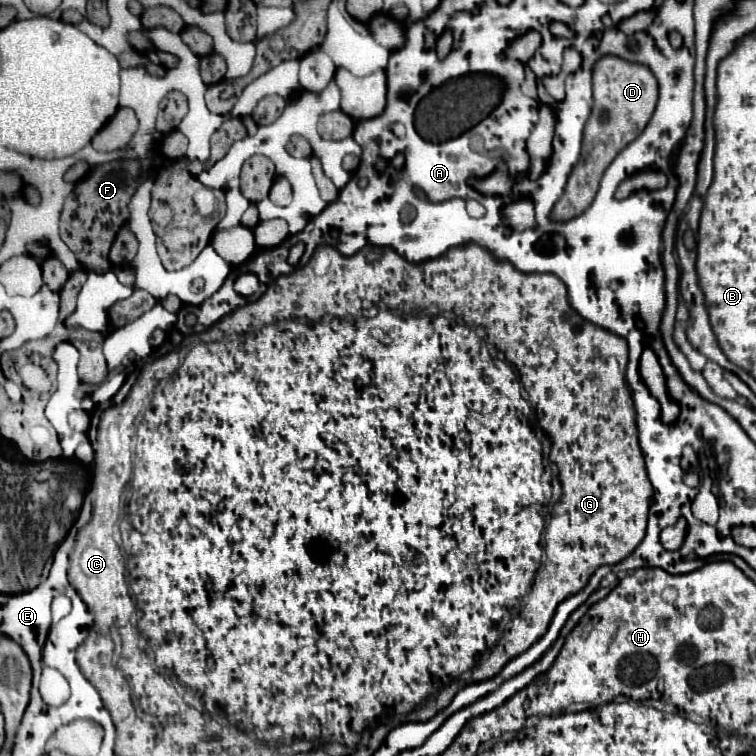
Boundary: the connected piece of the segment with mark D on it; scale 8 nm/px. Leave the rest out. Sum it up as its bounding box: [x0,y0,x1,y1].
[551,56,657,222]

